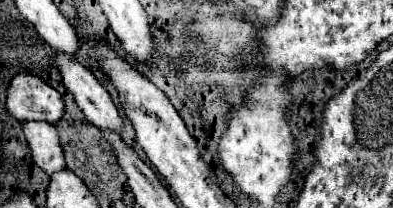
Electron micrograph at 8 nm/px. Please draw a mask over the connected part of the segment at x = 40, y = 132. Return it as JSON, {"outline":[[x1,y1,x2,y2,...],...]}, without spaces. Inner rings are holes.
{"outline":[[24,121,22,131,26,135,32,161,42,171,52,175,54,171,64,169,64,153,54,125,46,121]]}

